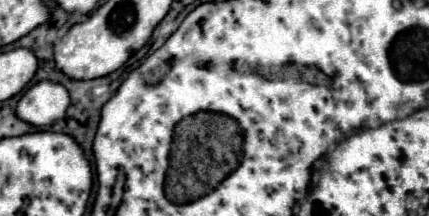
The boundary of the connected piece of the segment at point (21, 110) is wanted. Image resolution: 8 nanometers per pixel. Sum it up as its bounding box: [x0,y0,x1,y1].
[16,82,70,126]

